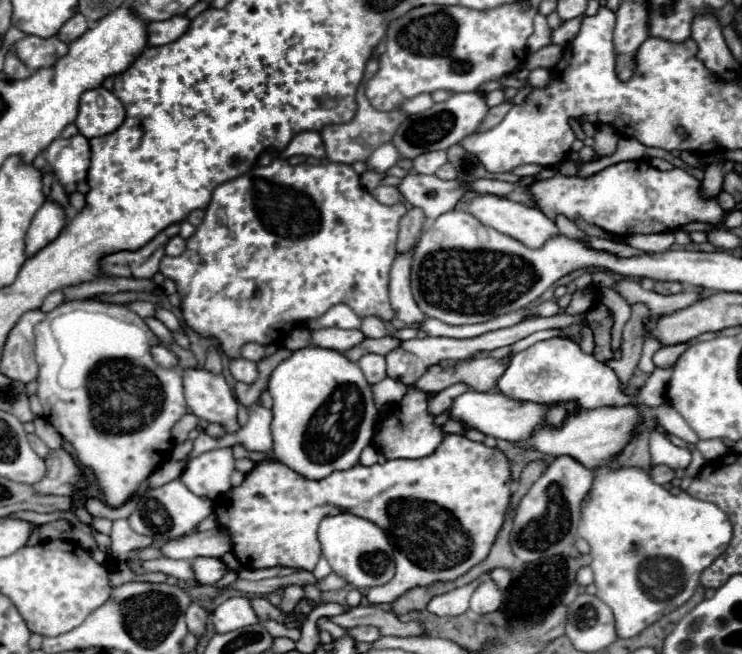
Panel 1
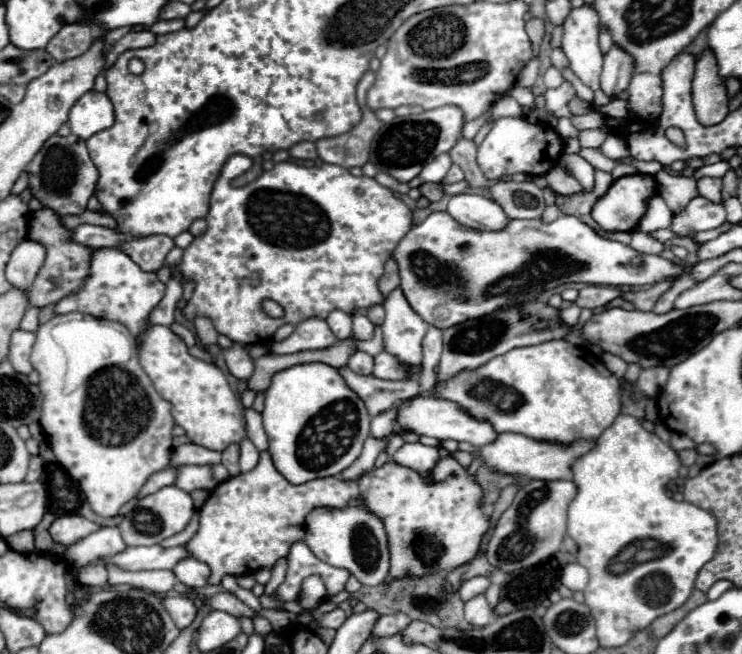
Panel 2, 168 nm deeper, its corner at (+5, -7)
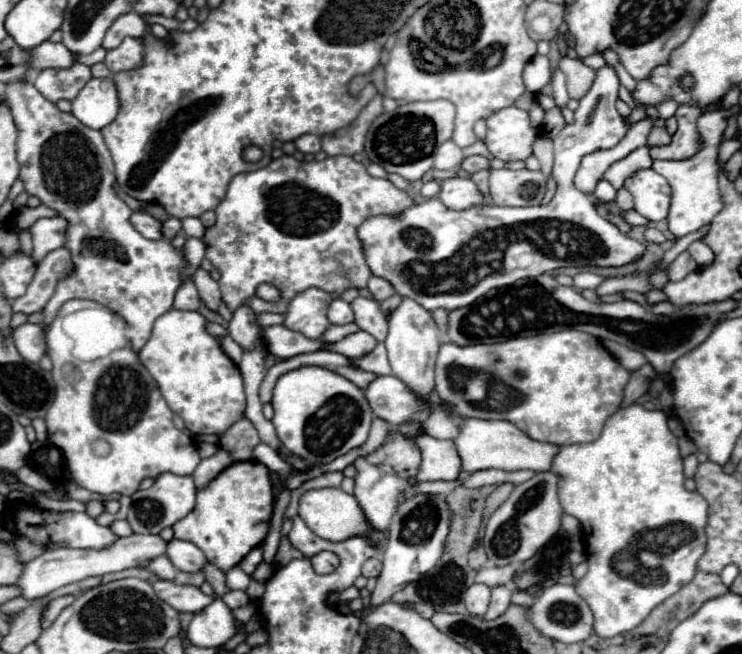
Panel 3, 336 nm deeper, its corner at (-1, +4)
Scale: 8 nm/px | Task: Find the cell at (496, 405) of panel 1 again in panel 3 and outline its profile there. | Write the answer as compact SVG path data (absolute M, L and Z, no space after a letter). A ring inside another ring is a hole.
M377 376L363 388L367 402L377 418L387 420L391 426L405 422L423 422L429 416L429 404L419 400L399 378Z

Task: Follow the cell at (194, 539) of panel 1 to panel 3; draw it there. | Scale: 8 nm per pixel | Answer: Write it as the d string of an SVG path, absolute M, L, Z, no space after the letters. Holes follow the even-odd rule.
M133 534L127 538L119 538L115 544L111 544L107 550L73 550L73 548L55 548L47 550L41 556L33 558L25 564L23 574L15 582L15 586L21 590L21 596L27 600L41 598L61 586L85 580L89 576L103 576L107 572L119 572L125 568L135 568L143 560L153 560L161 554L165 554L167 542L155 534Z

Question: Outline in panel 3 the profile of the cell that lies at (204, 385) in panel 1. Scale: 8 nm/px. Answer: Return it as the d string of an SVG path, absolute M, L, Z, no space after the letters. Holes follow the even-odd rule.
M169 310L159 316L149 342L139 352L139 360L159 384L169 408L183 418L191 434L221 436L243 418L245 392L241 372L221 350L217 336L207 332L207 318L203 314Z

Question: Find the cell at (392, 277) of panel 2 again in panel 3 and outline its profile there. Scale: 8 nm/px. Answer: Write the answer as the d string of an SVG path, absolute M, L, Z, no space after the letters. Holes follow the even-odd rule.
M371 276L371 280L367 282L367 290L373 294L373 298L375 298L377 302L383 302L385 298L389 298L389 296L395 294L393 286L391 286L387 280L377 278L377 276Z

